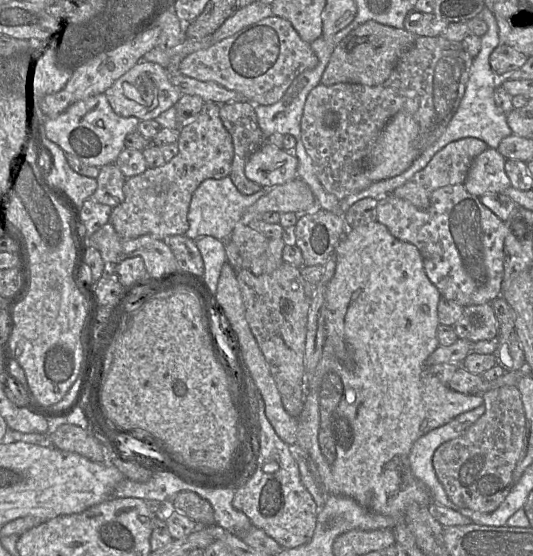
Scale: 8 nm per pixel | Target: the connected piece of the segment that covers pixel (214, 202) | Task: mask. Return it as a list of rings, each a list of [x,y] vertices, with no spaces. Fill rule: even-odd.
[[[230,176],[204,180],[192,195],[188,211],[189,228],[185,235],[192,240],[201,236],[212,236],[220,241],[229,241],[234,227],[245,211],[264,196],[268,189],[270,188],[262,187],[252,195],[244,195],[238,191]]]

